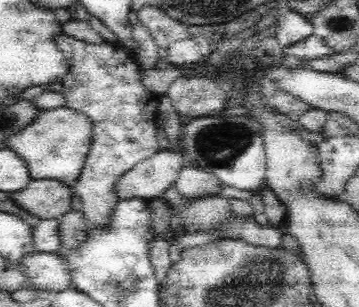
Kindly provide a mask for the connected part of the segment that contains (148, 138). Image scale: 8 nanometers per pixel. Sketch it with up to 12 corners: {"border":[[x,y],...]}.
{"border":[[58,34],[66,108],[92,124],[72,191],[109,229],[114,184],[160,151],[161,94],[116,44]]}

